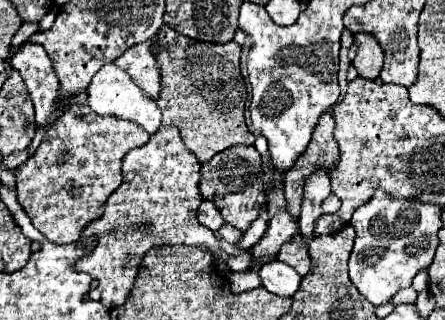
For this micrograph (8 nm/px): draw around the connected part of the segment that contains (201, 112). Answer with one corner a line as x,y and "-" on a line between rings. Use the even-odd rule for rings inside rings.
162,26
160,34
160,70
162,94
158,106
162,110
162,124
174,124
180,130
182,142
200,162
234,144
252,146
256,136
248,130
244,120
246,84
240,74
242,48
236,42
208,44
192,42
176,34
170,26

